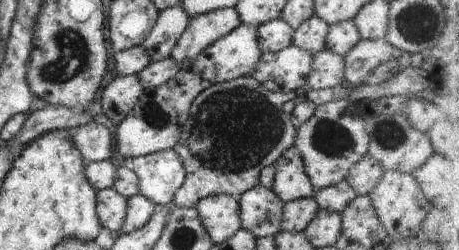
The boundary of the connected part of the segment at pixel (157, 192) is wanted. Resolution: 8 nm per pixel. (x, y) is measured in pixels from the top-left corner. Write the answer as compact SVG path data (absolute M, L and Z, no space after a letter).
M175 150L125 158L123 166L139 179L139 195L151 199L158 207L168 206L185 181L185 170Z

